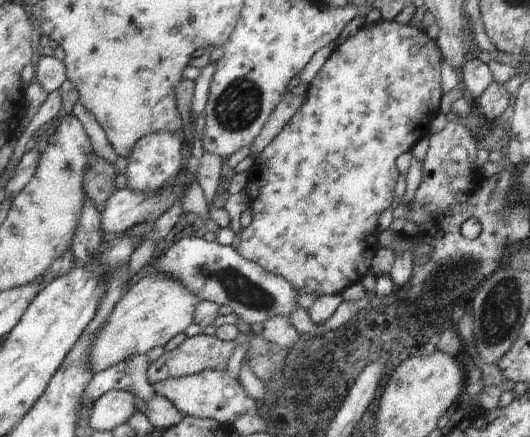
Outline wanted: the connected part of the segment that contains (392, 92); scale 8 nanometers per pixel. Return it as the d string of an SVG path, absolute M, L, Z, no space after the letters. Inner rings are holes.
M380 20L378 23L365 24L364 27L336 47L320 68L315 77L307 84L305 101L290 118L281 132L254 160L247 170L246 193L249 208L252 211L252 222L235 234L232 246L246 260L255 262L268 272L283 276L294 287L297 293L310 293L318 297L338 294L362 280L370 272L371 261L376 256L378 245L378 216L388 208L395 197L394 188L400 172L396 159L402 152L408 152L423 136L430 135L432 120L440 113L442 90L440 88L440 66L443 61L437 41L428 37L426 30L420 30L410 23Z

